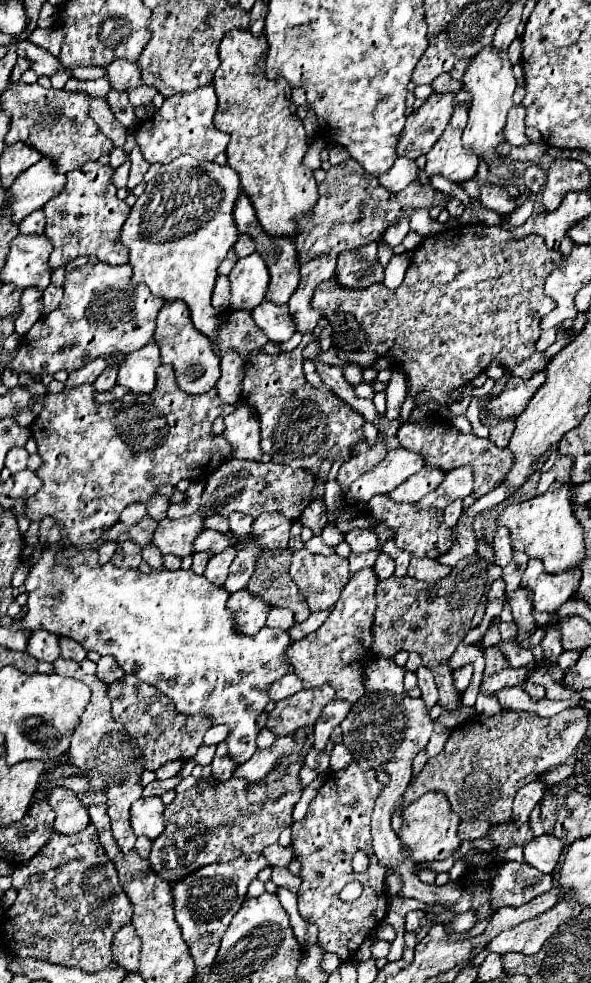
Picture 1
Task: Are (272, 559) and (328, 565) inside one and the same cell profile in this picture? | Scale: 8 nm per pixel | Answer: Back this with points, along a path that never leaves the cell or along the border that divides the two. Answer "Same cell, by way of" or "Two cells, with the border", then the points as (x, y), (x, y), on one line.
Two cells, with the border (292, 553), (289, 574), (293, 582), (299, 587), (299, 592), (305, 597), (312, 613)

